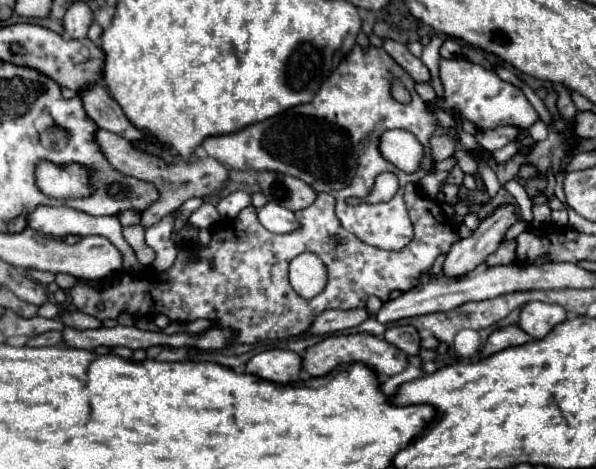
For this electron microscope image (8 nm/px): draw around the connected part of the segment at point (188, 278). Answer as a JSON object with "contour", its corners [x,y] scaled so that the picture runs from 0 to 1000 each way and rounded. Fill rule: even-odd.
{"contour":[[[693,390],[680,394],[676,424],[680,424],[680,437],[686,437],[686,463],[690,463],[696,501],[693,501],[690,518],[683,527],[676,527],[673,535],[643,535],[643,531],[612,522],[609,514],[599,514],[586,493],[572,488],[565,458],[562,458],[562,420],[552,412],[535,412],[532,429],[518,446],[495,454],[498,467],[505,471],[505,488],[498,488],[498,497],[465,501],[465,497],[448,493],[435,475],[428,441],[414,441],[404,450],[404,458],[398,467],[374,471],[374,475],[367,475],[367,484],[357,488],[357,510],[354,510],[351,527],[344,527],[344,531],[334,522],[307,527],[284,578],[277,578],[270,586],[260,578],[243,578],[240,591],[200,582],[196,591],[186,591],[180,599],[133,599],[126,612],[119,612],[119,638],[133,663],[156,672],[169,684],[196,680],[203,672],[203,663],[223,667],[223,672],[247,672],[247,663],[250,663],[250,667],[273,667],[287,684],[364,680],[371,697],[398,701],[394,731],[431,731],[431,727],[445,727],[445,723],[495,719],[495,714],[512,710],[518,701],[518,693],[525,689],[525,676],[532,676],[535,667],[542,667],[549,659],[606,659],[606,655],[612,655],[612,646],[622,629],[636,633],[639,642],[649,642],[656,620],[680,625],[680,620],[700,612],[706,603],[706,586],[727,569],[730,552],[737,544],[753,539],[757,522],[770,514],[770,497],[760,488],[760,480],[753,475],[753,484],[747,484],[747,458],[743,458],[737,429],[723,429],[713,416],[706,416],[703,399]],[[508,535],[532,539],[552,574],[552,599],[549,599],[545,620],[525,638],[502,633],[482,595],[482,574],[485,574],[488,552]],[[310,539],[337,539],[337,557],[331,557],[331,565],[310,565]],[[354,552],[361,557],[357,574],[351,569]],[[166,646],[173,646],[169,663],[163,659]]]}

